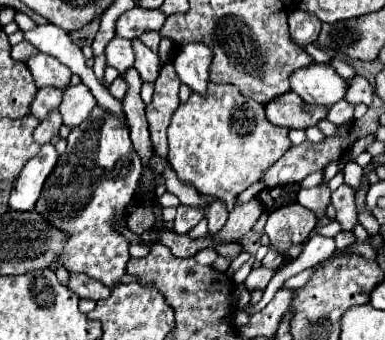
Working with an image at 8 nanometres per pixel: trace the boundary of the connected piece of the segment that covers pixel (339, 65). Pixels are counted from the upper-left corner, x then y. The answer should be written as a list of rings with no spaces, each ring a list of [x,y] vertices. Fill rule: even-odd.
[[[333,59],[330,62],[330,65],[334,68],[334,70],[344,79],[352,79],[355,77],[356,72],[354,68],[348,63],[341,61],[339,59]]]

